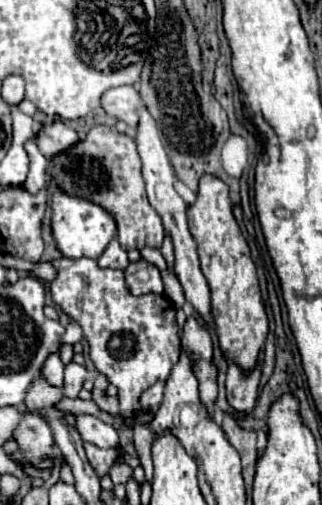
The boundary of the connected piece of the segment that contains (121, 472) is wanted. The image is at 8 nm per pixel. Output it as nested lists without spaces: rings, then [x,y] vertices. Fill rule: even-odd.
[[[113,465],[113,469],[109,471],[109,477],[111,477],[111,481],[115,483],[115,485],[119,485],[119,483],[127,483],[131,477],[133,477],[133,469],[129,467],[129,465]]]

